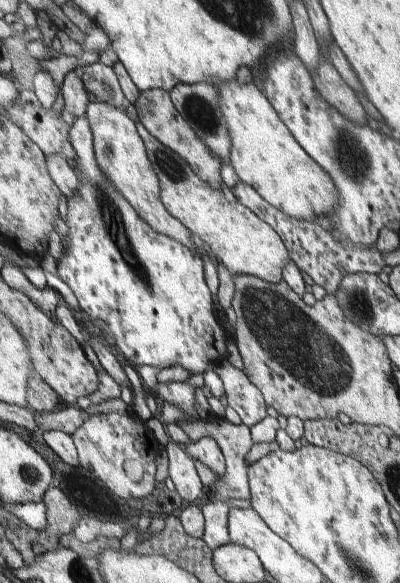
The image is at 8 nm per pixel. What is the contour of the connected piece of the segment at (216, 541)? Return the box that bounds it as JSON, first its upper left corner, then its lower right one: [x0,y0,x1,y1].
[201,499,231,551]

